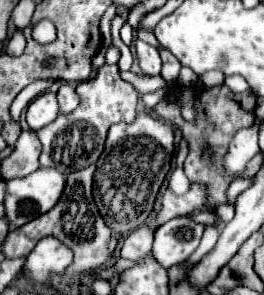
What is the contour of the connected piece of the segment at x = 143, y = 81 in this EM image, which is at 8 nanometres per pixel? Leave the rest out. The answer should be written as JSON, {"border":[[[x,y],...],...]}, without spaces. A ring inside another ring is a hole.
{"border":[[[120,71],[120,75],[126,82],[130,82],[139,94],[154,92],[166,85],[161,75],[150,77],[146,75],[136,75],[131,71]]]}

